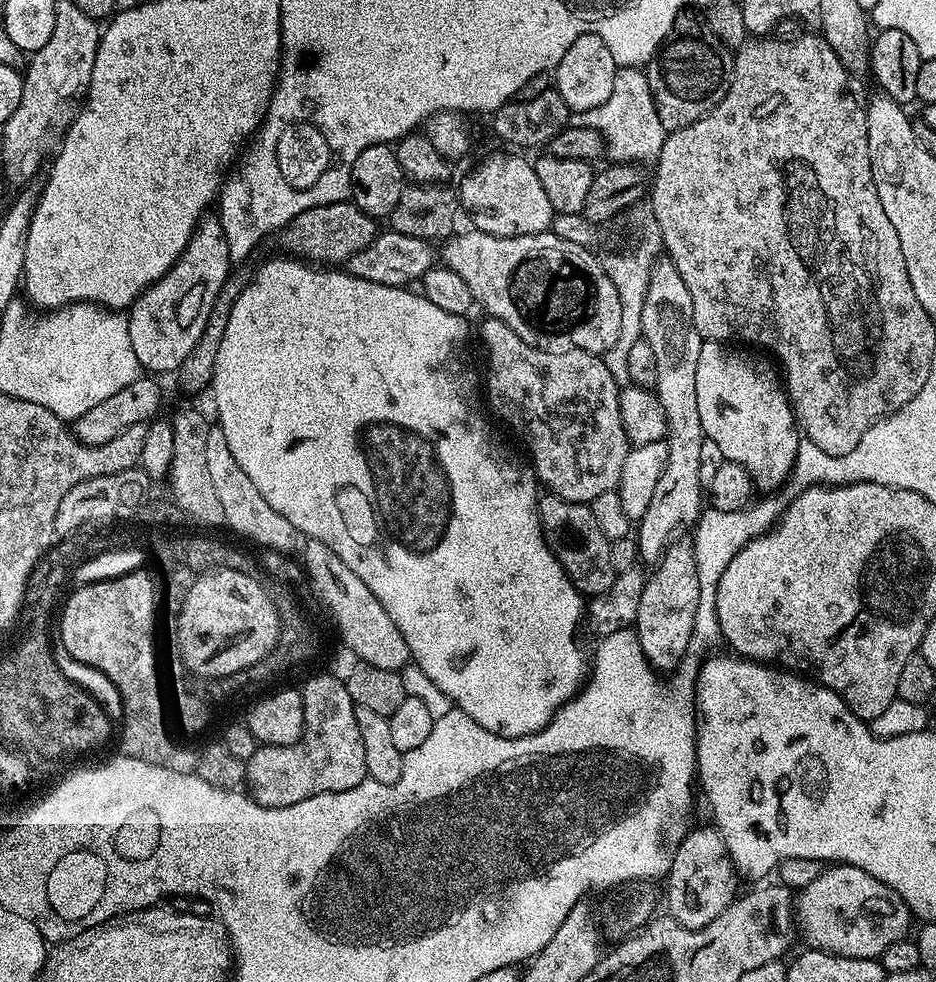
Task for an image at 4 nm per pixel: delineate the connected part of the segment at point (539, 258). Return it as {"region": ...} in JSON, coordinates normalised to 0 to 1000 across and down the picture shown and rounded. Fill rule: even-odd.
{"region":[[[510,234],[501,235],[488,235],[473,245],[474,265],[472,265],[472,269],[473,272],[488,277],[493,283],[498,283],[498,291],[502,291],[502,297],[506,299],[509,310],[512,313],[517,313],[521,317],[518,319],[525,325],[541,328],[541,332],[545,332],[545,336],[549,336],[549,340],[553,340],[553,344],[567,354],[579,354],[587,358],[604,358],[610,354],[622,354],[625,358],[644,360],[654,355],[656,348],[660,348],[660,336],[665,333],[665,308],[660,308],[660,298],[656,293],[656,288],[649,282],[642,262],[637,262],[638,258],[634,254],[613,251],[613,246],[605,246],[605,242],[596,242],[589,234],[545,241],[529,240]]]}

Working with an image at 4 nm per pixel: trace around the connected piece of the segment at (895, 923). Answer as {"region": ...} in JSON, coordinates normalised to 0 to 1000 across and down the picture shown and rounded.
{"region":[[[907,880],[885,882],[877,887],[865,902],[854,905],[848,916],[850,930],[850,944],[854,952],[864,966],[874,969],[890,969],[893,974],[904,976],[925,976],[935,978],[947,967],[947,963],[955,963],[955,959],[967,956],[971,952],[970,944],[976,941],[976,934],[970,928],[968,919],[964,919],[962,911],[951,902],[938,898],[925,886],[917,886]]]}

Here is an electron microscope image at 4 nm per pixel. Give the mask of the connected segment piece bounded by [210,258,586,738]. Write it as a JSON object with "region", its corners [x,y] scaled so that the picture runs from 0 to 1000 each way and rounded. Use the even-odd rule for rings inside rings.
{"region":[[[319,263],[307,264],[286,265],[275,275],[274,281],[271,277],[264,291],[259,295],[259,299],[248,309],[246,324],[241,328],[237,348],[233,352],[233,365],[229,369],[224,400],[226,399],[228,405],[231,406],[231,424],[235,427],[232,428],[233,435],[237,438],[237,442],[241,442],[246,462],[250,462],[254,475],[259,475],[259,479],[263,479],[267,491],[271,491],[271,495],[276,495],[276,503],[280,503],[280,507],[284,507],[284,511],[288,511],[288,515],[293,515],[293,519],[297,519],[297,523],[301,523],[301,527],[306,527],[306,532],[313,534],[322,547],[339,550],[353,556],[353,560],[357,560],[357,564],[361,564],[361,568],[365,568],[365,572],[370,572],[370,576],[374,576],[374,580],[378,580],[378,585],[382,585],[382,589],[387,589],[387,593],[391,593],[391,597],[395,597],[395,605],[400,605],[400,609],[404,609],[404,613],[408,613],[408,617],[412,617],[412,625],[417,625],[421,637],[425,637],[429,650],[434,650],[437,669],[459,689],[459,695],[464,695],[464,699],[468,699],[468,703],[472,703],[472,707],[481,710],[486,720],[490,721],[493,725],[497,725],[502,731],[506,731],[506,735],[511,735],[511,739],[533,749],[553,752],[578,745],[594,729],[594,724],[601,721],[625,696],[626,668],[624,672],[624,660],[620,657],[620,630],[623,632],[626,627],[626,611],[611,596],[605,580],[598,575],[596,568],[581,550],[581,541],[577,538],[575,500],[573,501],[575,490],[572,484],[561,474],[560,478],[553,469],[546,468],[530,453],[530,448],[526,445],[526,436],[517,429],[517,424],[513,421],[513,411],[509,408],[509,387],[504,384],[503,377],[496,375],[494,368],[487,367],[487,362],[495,356],[496,349],[500,346],[500,326],[489,320],[479,320],[476,316],[464,312],[464,308],[456,305],[448,296],[437,295],[435,292],[408,291],[400,287],[391,287],[381,281],[375,281],[370,275],[351,275],[346,271],[334,271]]]}

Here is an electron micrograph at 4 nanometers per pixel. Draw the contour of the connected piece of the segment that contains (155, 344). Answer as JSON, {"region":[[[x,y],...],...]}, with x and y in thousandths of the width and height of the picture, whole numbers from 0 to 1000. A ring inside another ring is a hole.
{"region":[[[219,219],[218,223],[214,225],[208,238],[203,242],[199,255],[188,265],[188,270],[169,287],[165,287],[159,291],[141,309],[140,315],[136,319],[139,352],[143,352],[143,360],[155,380],[187,380],[194,373],[194,369],[199,369],[199,365],[207,356],[207,352],[212,352],[220,328],[224,324],[224,316],[229,316],[229,308],[233,303],[237,291],[244,286],[246,280],[244,272],[246,272],[246,266],[239,234],[230,219]]]}

